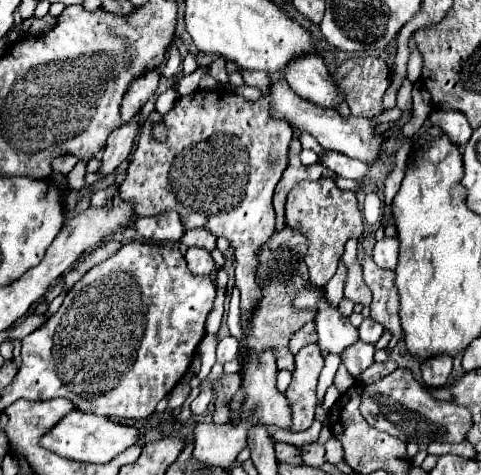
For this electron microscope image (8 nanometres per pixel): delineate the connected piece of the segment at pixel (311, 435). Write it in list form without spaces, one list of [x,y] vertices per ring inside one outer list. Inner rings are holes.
[[[315,420],[312,426],[304,432],[292,433],[287,430],[276,430],[276,432],[274,432],[274,440],[276,440],[276,442],[283,442],[302,447],[316,442],[322,427],[323,424],[320,421]]]

